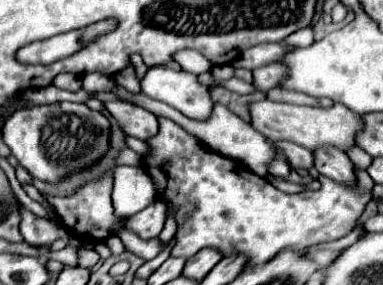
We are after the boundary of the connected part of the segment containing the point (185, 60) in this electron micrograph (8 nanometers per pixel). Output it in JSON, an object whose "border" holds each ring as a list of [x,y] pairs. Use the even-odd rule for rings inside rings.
{"border":[[[181,49],[181,51],[173,53],[171,59],[173,59],[183,71],[195,73],[195,75],[201,75],[201,73],[213,69],[213,63],[211,63],[205,55],[201,55],[199,51],[195,51],[195,49]]]}

